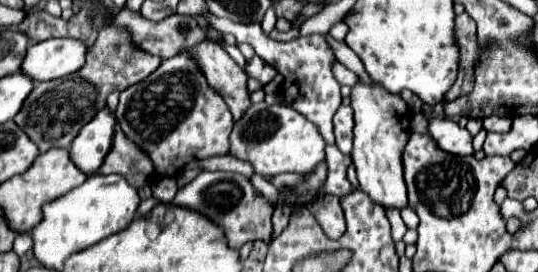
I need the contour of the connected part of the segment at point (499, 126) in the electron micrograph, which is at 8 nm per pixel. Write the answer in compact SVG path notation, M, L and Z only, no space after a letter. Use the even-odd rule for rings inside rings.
M494 114L494 116L488 116L484 120L484 130L486 132L508 132L510 130L510 124L512 124L512 120L508 116Z

